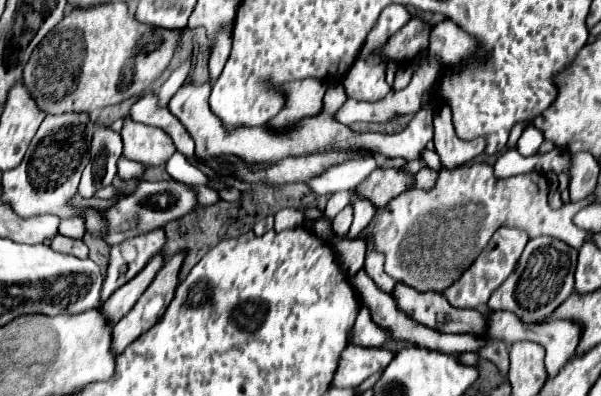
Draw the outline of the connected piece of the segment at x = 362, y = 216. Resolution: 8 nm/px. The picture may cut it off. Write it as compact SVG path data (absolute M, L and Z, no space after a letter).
M355 189L350 192L349 205L351 205L353 211L355 211L355 219L353 219L353 225L351 225L351 229L349 229L349 235L355 237L355 235L357 235L357 233L359 233L359 231L373 219L377 207L375 207L369 199L357 195Z

